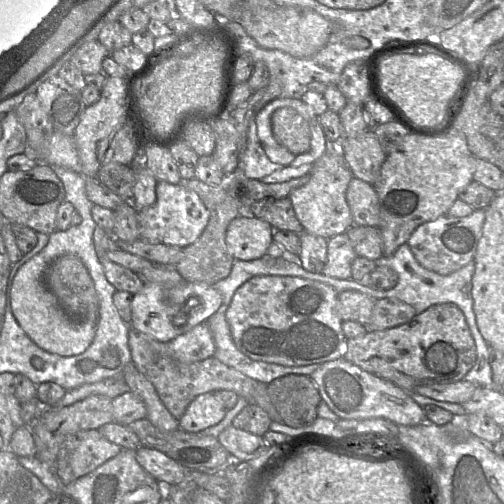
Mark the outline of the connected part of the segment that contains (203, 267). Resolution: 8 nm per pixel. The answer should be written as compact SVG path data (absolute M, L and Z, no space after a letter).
M194 177L182 180L180 184L197 193L209 210L210 217L201 236L192 245L183 249L183 258L175 264L175 269L185 281L213 285L219 280L226 278L231 272L234 257L226 244L226 231L231 221L242 214L241 202L238 197L232 196L228 192L226 183L225 185L212 185Z

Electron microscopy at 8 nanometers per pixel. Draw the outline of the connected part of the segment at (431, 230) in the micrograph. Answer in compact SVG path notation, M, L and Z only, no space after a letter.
M475 209L465 217L440 216L419 225L411 233L407 243L421 266L438 274L448 275L473 260L484 221L484 209Z

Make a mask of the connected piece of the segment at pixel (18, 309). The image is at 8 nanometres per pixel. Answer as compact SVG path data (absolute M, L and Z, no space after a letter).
M39 253L18 269L9 284L9 303L12 313L29 338L43 350L61 356L82 354L94 339L97 321L77 320L64 312L55 295L43 284L43 275L49 264Z

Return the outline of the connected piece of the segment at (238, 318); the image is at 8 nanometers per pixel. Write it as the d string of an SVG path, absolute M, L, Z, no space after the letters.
M256 276L242 284L226 308L237 348L249 358L282 366L323 364L344 356L346 337L336 312L338 292L330 285L301 277Z

